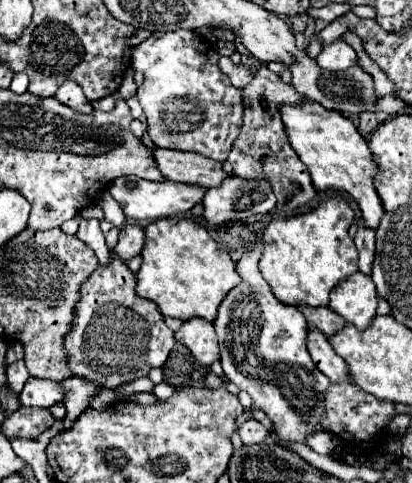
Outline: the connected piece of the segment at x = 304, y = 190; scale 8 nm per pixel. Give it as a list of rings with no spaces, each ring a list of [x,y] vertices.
[[[265,65],[255,67],[255,75],[243,93],[245,93],[243,127],[227,157],[227,161],[233,167],[233,175],[251,179],[251,181],[265,175],[273,185],[273,191],[277,197],[277,207],[281,211],[293,211],[299,205],[309,203],[315,197],[315,189],[313,189],[309,171],[303,163],[299,163],[299,157],[291,149],[287,133],[281,123],[281,115],[279,115],[279,105],[299,103],[303,99],[303,95],[299,95],[291,85],[285,85],[279,79],[279,75],[271,73]]]

